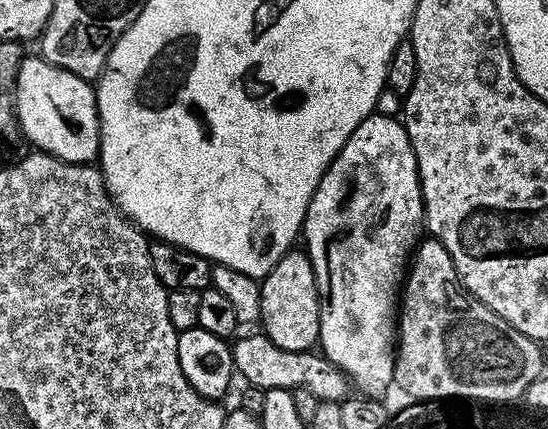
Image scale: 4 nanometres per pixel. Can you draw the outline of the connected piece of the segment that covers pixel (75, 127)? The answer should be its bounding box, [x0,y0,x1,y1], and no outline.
[16,55,100,165]

